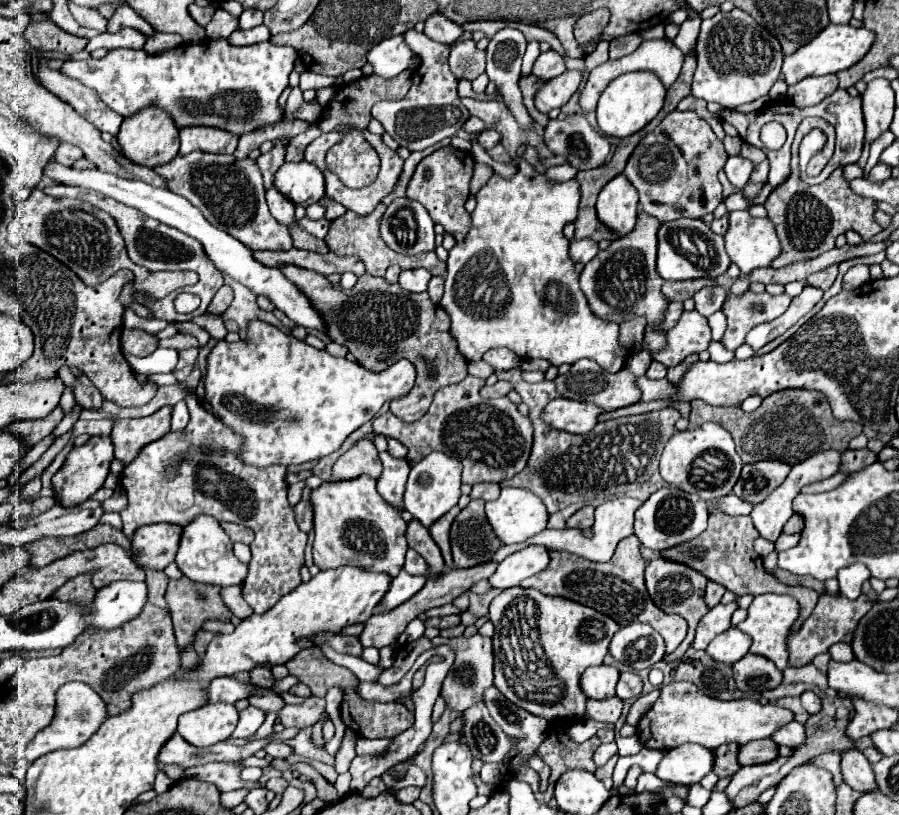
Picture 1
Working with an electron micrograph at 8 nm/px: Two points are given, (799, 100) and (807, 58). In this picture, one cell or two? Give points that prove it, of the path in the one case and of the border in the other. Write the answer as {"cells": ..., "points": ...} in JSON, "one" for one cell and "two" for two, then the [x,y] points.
{"cells":"two","points":[[788,86],[791,86],[792,84],[797,84],[798,82],[800,82],[800,80],[803,80],[808,76],[825,76],[828,74],[837,74]]}

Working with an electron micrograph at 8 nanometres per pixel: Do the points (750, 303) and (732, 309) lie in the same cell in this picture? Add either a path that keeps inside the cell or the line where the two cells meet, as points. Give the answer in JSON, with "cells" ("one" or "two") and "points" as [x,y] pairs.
{"cells":"one","points":[[741,305]]}

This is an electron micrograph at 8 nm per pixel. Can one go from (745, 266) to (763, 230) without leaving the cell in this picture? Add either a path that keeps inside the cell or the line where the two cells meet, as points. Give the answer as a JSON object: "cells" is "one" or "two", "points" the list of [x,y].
{"cells":"one","points":[[748,244]]}

